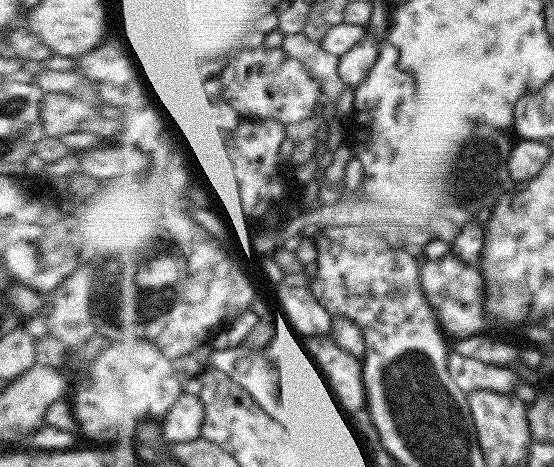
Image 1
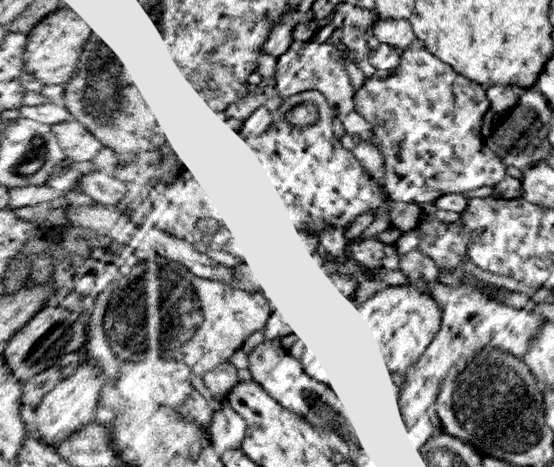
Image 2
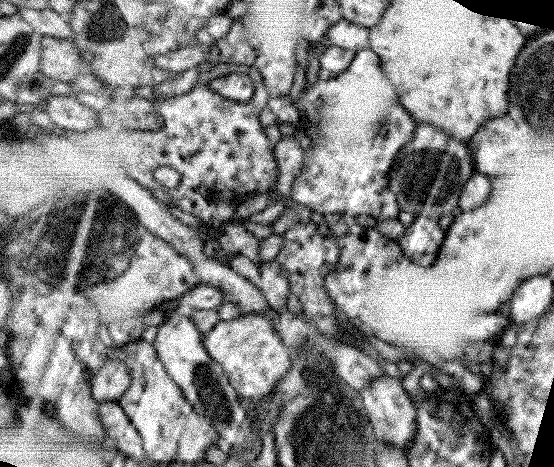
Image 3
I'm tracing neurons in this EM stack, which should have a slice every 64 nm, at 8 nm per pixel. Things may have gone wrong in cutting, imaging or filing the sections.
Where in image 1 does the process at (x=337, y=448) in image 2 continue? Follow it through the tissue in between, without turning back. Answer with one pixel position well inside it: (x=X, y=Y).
(x=270, y=455)

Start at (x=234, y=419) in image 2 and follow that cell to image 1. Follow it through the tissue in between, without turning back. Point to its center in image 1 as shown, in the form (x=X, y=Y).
(x=186, y=422)

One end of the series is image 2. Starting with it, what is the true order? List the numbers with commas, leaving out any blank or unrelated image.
2, 3, 1

